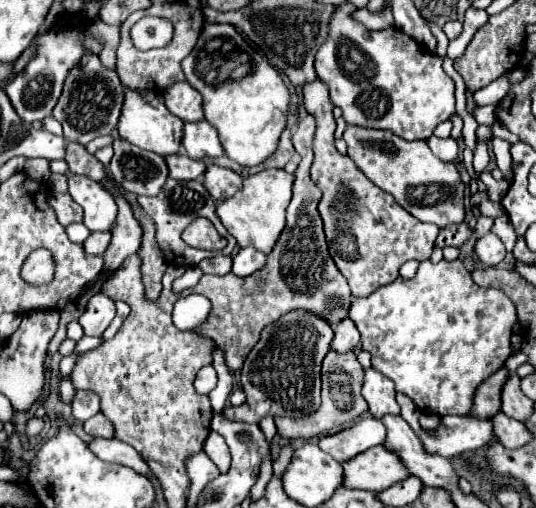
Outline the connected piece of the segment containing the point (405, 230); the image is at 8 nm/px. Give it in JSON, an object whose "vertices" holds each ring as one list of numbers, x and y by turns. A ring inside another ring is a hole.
{"vertices":[[315,80,303,86,303,104,317,122,311,178,323,192,323,198,319,202,319,214,325,224,329,254,341,274,347,278,353,296,367,296,395,280,403,262,429,260,435,240,439,236,439,228,435,224,419,222,403,206,399,206,391,194,369,182,363,172,357,170,355,162,349,156,341,156,335,150,333,104,329,100,329,90,323,82]]}

